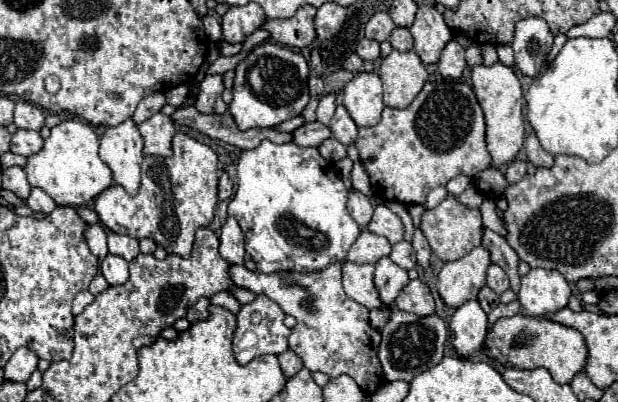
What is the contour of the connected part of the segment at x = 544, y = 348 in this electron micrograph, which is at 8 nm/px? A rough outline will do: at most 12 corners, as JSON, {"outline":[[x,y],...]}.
{"outline":[[546,317],[490,327],[488,357],[512,369],[544,367],[570,383],[586,363],[584,337]]}

